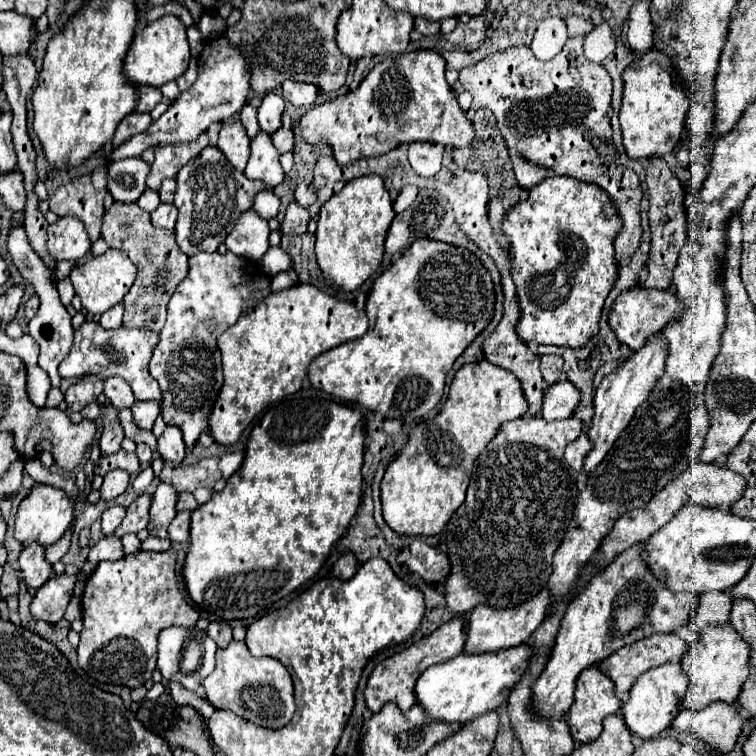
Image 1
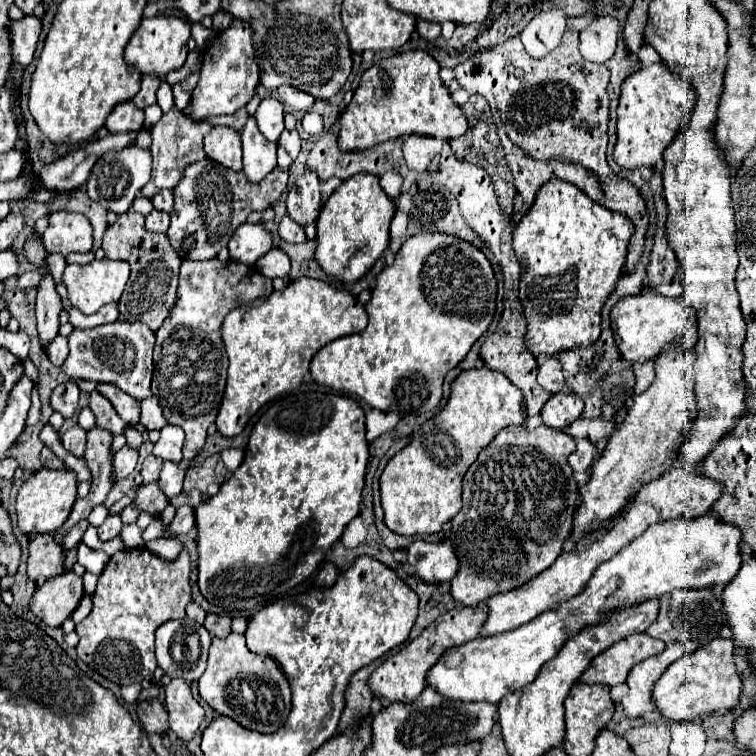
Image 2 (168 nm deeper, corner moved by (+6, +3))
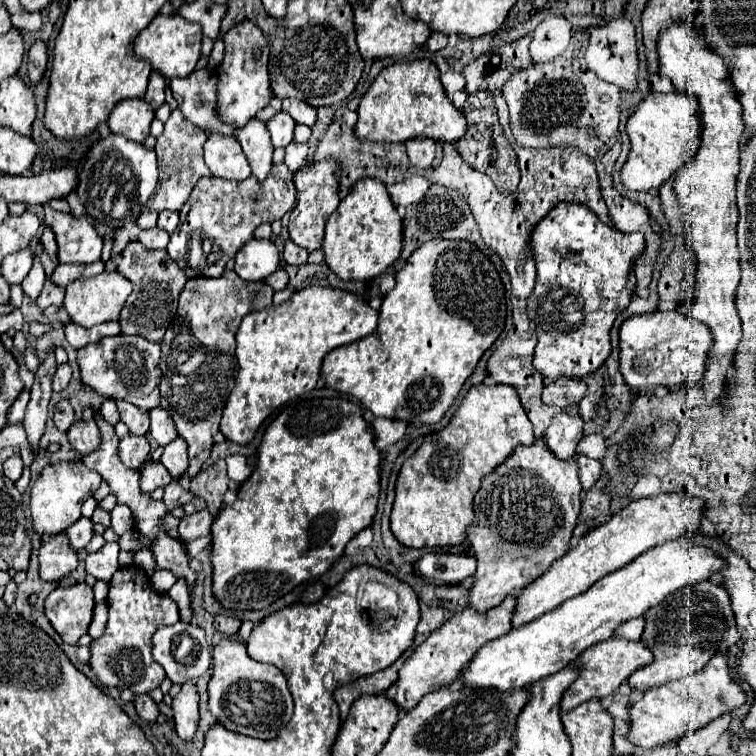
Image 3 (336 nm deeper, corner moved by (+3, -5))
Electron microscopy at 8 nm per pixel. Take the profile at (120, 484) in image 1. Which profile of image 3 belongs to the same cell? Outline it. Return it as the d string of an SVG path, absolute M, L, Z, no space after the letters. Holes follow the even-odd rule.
M127 435L121 439L119 443L119 457L123 461L125 467L137 471L145 459L149 455L149 443L145 437L137 437L137 435Z

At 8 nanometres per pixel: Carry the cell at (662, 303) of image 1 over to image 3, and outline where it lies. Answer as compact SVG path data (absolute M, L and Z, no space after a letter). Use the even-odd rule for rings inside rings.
M653 311L633 315L623 321L619 329L619 361L625 383L633 393L651 393L657 385L689 385L699 383L705 373L707 351L711 349L709 327L695 317L679 311Z

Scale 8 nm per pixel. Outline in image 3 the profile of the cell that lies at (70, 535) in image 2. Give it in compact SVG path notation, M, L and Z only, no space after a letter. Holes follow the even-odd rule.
M81 517L77 523L73 523L73 525L65 531L65 535L69 537L71 549L81 551L81 549L87 547L87 543L89 543L91 537L93 537L93 521L87 519L87 517Z

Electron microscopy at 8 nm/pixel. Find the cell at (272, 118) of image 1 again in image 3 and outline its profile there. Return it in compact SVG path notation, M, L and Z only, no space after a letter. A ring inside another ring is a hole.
M279 111L275 117L271 117L267 121L267 129L271 133L273 145L275 147L287 147L289 141L293 139L293 127L295 127L295 121L285 111Z

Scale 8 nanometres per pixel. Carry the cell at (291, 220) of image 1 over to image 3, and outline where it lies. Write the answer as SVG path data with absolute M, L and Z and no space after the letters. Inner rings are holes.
M293 239L285 241L285 251L283 251L285 263L289 263L289 265L303 265L303 263L307 263L307 255L309 255L309 251L299 247L297 243L293 243Z

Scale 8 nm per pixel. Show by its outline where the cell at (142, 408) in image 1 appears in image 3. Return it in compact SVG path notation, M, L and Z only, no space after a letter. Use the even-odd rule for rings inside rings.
M163 407L151 409L149 411L149 417L151 417L151 429L149 429L149 433L153 435L153 439L159 445L167 445L167 443L171 443L177 437L173 419L169 417L169 413L165 413Z

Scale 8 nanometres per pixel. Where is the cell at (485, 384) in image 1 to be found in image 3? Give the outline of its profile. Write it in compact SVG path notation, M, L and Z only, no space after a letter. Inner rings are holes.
M473 385L463 397L449 425L433 435L403 463L391 511L391 531L405 547L445 547L459 545L465 529L473 523L473 497L481 479L499 461L505 461L515 445L535 441L519 395L509 385Z

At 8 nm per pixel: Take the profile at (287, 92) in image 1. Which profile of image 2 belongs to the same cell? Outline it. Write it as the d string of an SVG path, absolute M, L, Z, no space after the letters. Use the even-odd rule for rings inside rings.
M286 85L278 89L278 95L280 95L280 101L286 107L298 109L298 111L308 111L312 107L312 103L314 103L314 97L302 93L302 91L294 89L294 87L286 87Z

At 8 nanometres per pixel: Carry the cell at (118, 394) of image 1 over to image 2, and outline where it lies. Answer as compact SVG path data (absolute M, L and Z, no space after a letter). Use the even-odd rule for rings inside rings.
M100 383L96 389L112 403L112 407L124 419L124 423L128 423L128 425L140 423L140 405L138 405L138 401L134 397L126 395L116 385L110 385L110 383Z

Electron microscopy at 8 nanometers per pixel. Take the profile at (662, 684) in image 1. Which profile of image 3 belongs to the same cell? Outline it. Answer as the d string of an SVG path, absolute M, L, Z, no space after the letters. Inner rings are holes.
M703 581L701 585L693 585L693 589L685 587L681 589L681 593L673 593L665 601L661 601L661 605L649 609L643 617L647 625L641 641L647 649L653 651L655 661L647 667L637 669L627 679L629 687L637 693L663 685L665 681L671 681L675 677L697 673L697 669L705 667L705 663L715 653L725 653L731 645L739 641L729 595L719 583Z

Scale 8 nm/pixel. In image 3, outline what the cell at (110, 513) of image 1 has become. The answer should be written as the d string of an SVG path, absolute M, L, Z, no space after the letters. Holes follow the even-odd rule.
M105 543L99 551L87 555L87 561L85 561L87 573L91 573L95 579L109 581L113 577L113 573L119 569L117 555L119 555L119 545Z

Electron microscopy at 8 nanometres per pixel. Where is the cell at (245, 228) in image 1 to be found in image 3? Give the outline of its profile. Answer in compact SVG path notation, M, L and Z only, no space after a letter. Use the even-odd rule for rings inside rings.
M251 237L235 255L235 271L245 281L263 281L279 267L279 251L271 239Z

